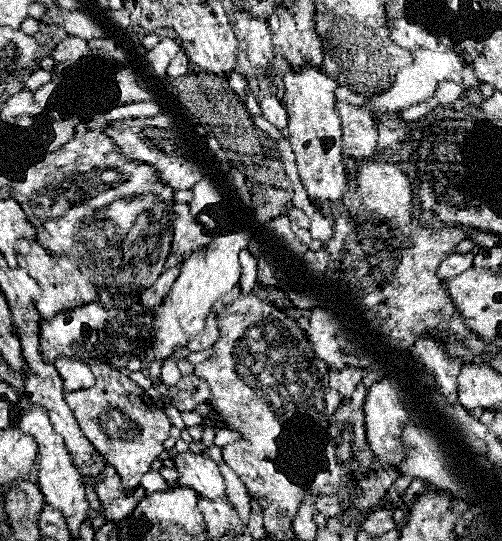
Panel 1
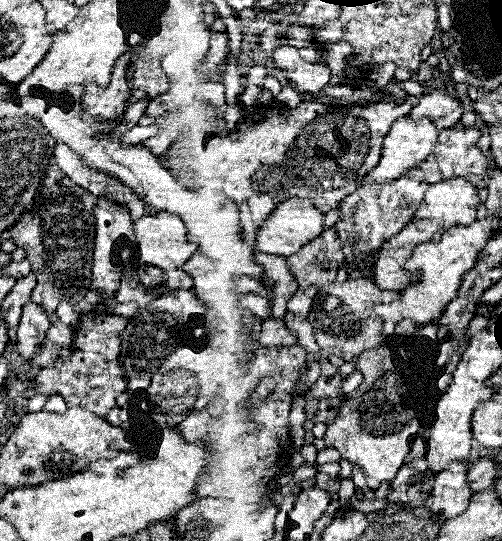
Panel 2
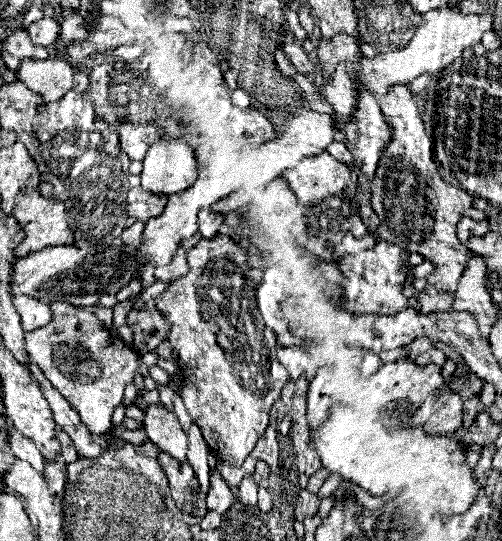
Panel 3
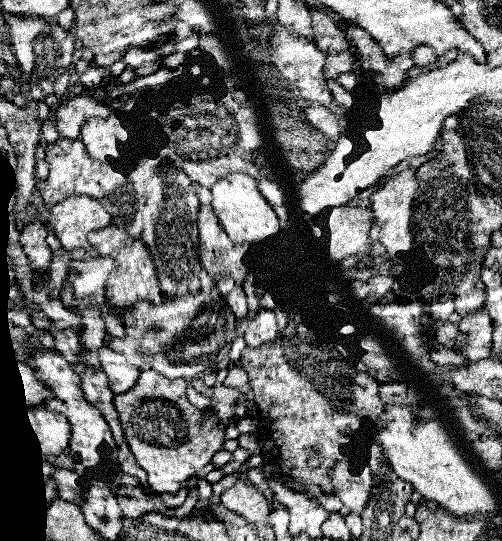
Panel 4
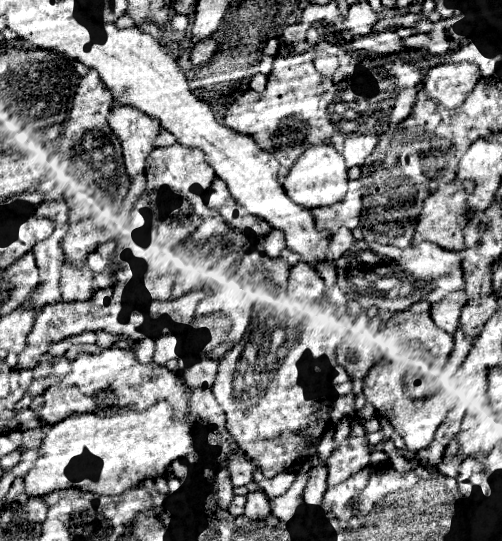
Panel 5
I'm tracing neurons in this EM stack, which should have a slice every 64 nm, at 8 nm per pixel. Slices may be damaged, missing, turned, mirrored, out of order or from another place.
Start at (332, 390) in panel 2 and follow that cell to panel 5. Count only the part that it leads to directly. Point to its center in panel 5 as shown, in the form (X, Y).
(358, 355)

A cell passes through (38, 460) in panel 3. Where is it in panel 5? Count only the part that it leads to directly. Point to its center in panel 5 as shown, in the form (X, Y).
(500, 460)

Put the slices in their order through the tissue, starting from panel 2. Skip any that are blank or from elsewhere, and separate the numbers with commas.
2, 4, 5, 3, 1

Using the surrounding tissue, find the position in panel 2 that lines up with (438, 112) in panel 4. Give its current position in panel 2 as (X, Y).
(68, 135)

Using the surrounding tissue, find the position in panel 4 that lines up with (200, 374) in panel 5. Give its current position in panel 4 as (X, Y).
(396, 396)

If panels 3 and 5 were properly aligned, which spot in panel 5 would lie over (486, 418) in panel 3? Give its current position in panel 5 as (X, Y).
(23, 412)

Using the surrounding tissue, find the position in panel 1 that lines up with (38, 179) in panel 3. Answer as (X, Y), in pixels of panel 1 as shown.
(35, 228)

